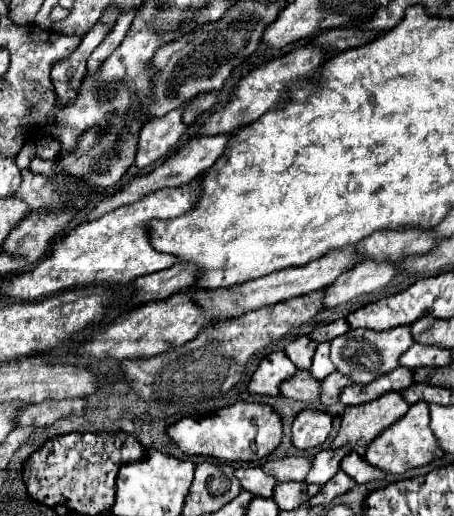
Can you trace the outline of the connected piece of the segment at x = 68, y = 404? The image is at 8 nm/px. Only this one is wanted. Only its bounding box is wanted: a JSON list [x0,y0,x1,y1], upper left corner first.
[17,399,87,425]

